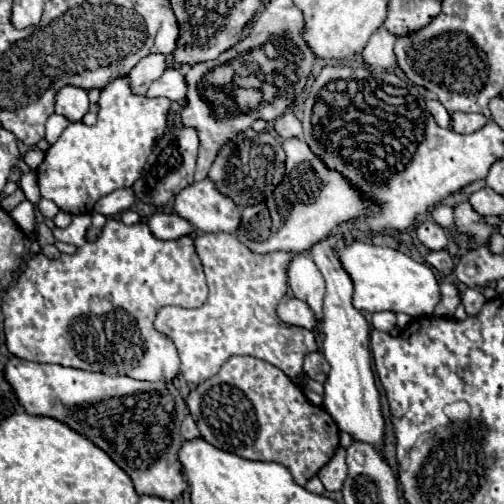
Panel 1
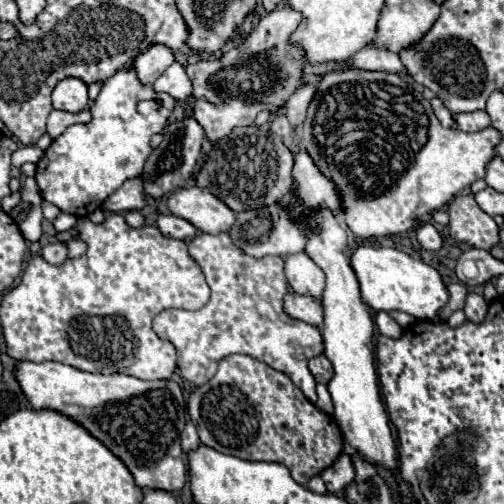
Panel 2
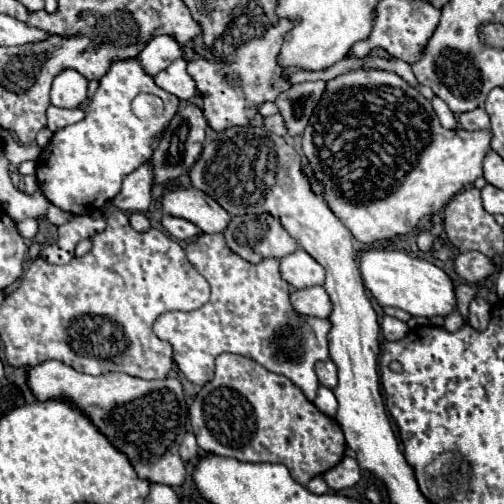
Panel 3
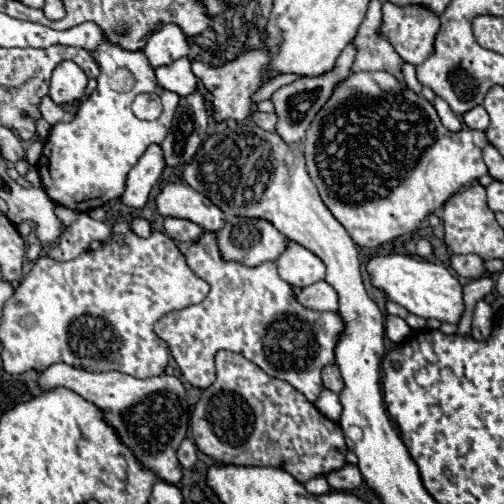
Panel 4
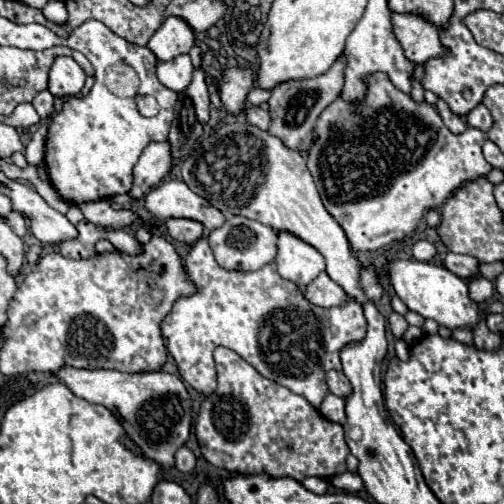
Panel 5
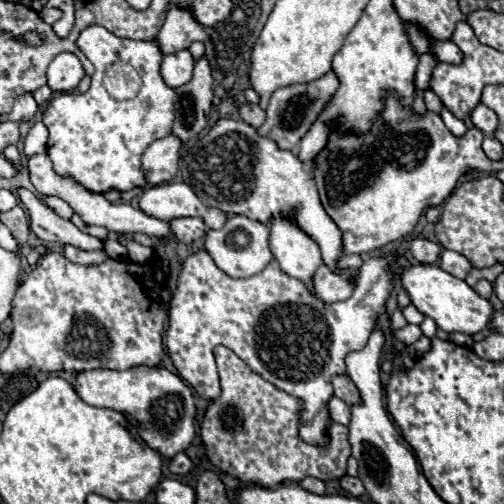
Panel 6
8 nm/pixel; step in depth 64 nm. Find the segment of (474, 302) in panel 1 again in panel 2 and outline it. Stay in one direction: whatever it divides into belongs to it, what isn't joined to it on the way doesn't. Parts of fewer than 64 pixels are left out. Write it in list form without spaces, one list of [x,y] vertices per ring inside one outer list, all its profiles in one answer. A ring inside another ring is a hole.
[[[470,292],[466,296],[466,304],[464,304],[464,312],[466,312],[466,318],[472,320],[472,322],[480,322],[484,316],[486,316],[486,310],[488,310],[488,304],[486,300],[476,294],[476,292]]]

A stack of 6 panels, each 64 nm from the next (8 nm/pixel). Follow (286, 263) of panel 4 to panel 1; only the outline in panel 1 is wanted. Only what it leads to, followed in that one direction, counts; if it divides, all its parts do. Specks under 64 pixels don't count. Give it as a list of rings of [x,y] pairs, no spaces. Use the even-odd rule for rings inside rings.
[[[294,256],[288,266],[288,284],[298,300],[304,300],[316,316],[316,336],[322,340],[322,302],[324,302],[324,278],[308,256]]]

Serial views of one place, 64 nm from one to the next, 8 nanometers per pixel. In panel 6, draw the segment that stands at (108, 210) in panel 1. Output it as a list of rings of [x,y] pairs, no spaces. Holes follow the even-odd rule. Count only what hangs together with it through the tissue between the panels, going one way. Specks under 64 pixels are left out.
[[[166,136],[152,142],[142,154],[142,172],[150,186],[164,184],[172,180],[178,170],[180,140],[176,136]]]

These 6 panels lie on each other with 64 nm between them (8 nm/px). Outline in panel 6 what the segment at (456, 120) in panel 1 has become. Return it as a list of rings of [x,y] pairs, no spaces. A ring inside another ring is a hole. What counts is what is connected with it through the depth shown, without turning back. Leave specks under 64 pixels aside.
[[[478,104],[474,108],[474,112],[470,114],[470,120],[476,128],[480,128],[486,136],[492,136],[494,130],[496,130],[496,124],[498,124],[498,116],[484,104]]]

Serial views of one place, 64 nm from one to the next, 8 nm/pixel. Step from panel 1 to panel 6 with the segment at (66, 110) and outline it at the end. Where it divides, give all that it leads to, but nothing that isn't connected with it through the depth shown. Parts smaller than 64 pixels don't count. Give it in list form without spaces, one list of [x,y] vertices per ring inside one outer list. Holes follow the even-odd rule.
[[[58,54],[48,66],[48,86],[52,92],[72,92],[84,78],[84,68],[74,54]]]

